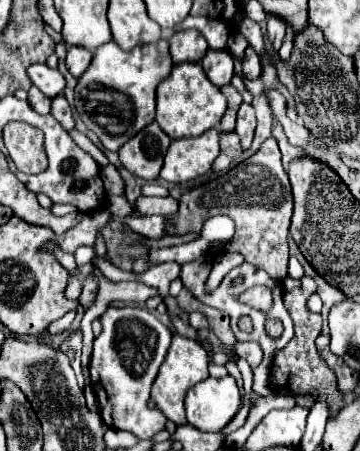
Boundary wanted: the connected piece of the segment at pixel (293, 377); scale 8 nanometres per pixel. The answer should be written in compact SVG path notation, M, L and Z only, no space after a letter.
M309 276L301 278L299 288L293 288L285 292L285 308L291 314L291 320L295 324L295 336L293 340L275 354L273 360L273 390L277 394L285 396L297 396L297 394L313 394L317 398L327 396L331 404L331 418L337 416L337 412L343 408L343 396L339 394L339 388L335 384L333 372L327 368L327 364L321 360L317 348L315 348L315 338L321 332L321 314L313 314L307 310L307 298L315 292L315 280Z

